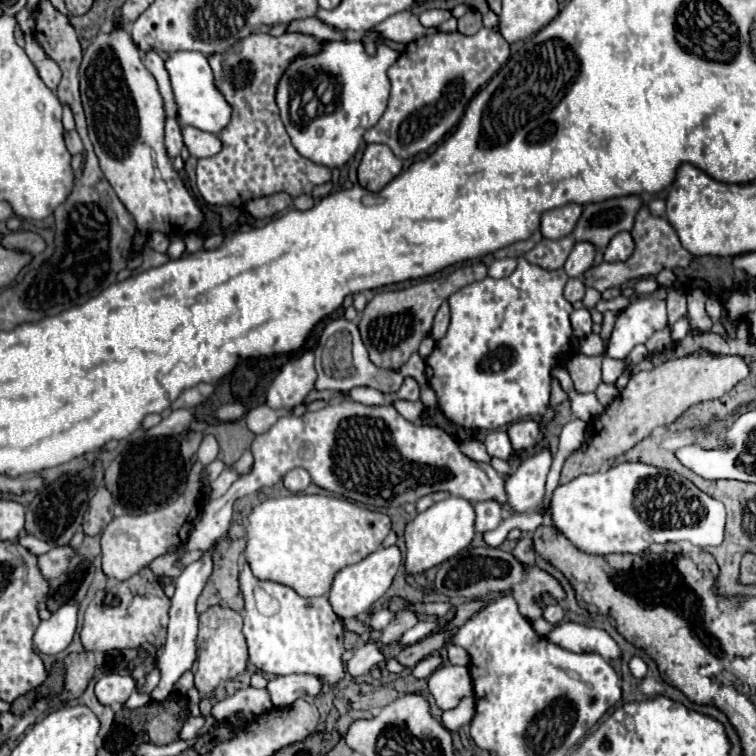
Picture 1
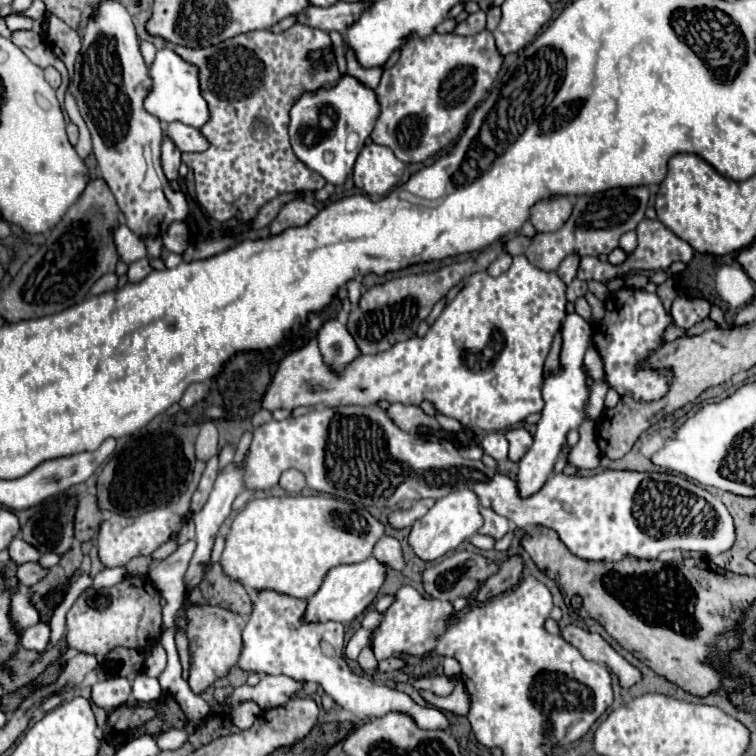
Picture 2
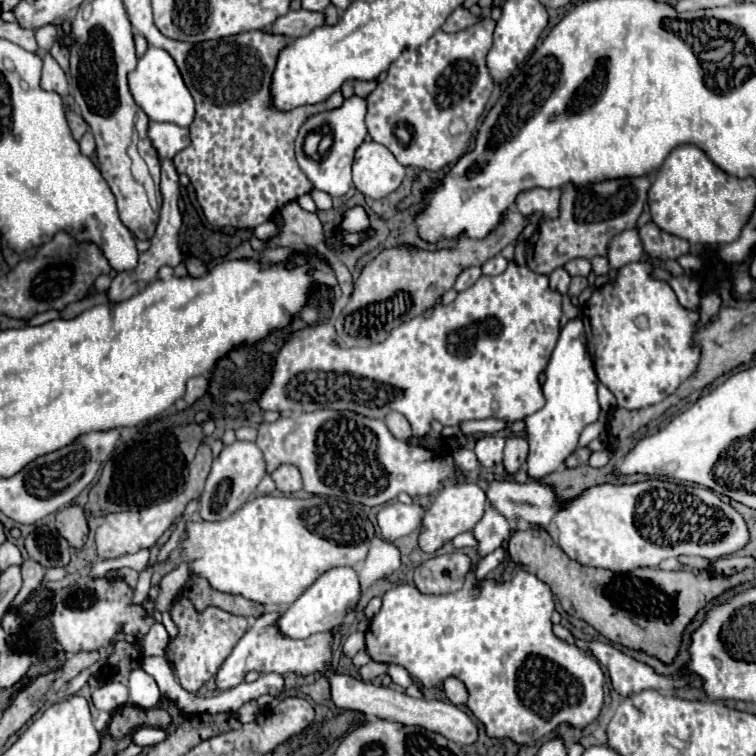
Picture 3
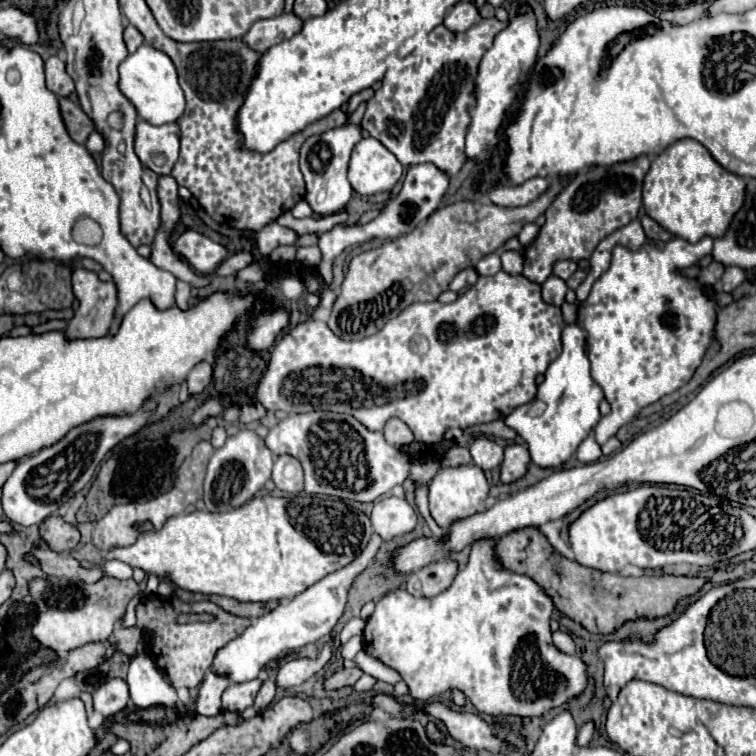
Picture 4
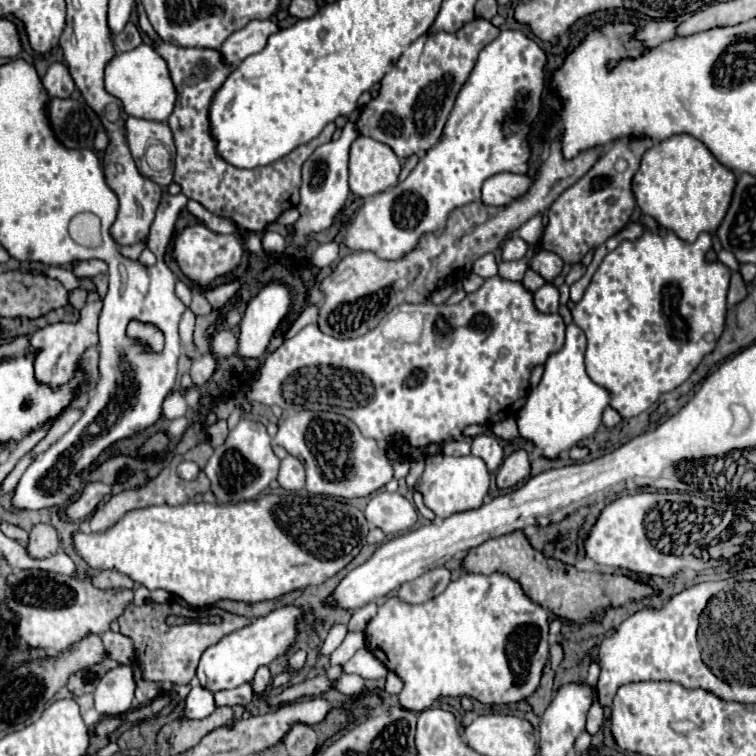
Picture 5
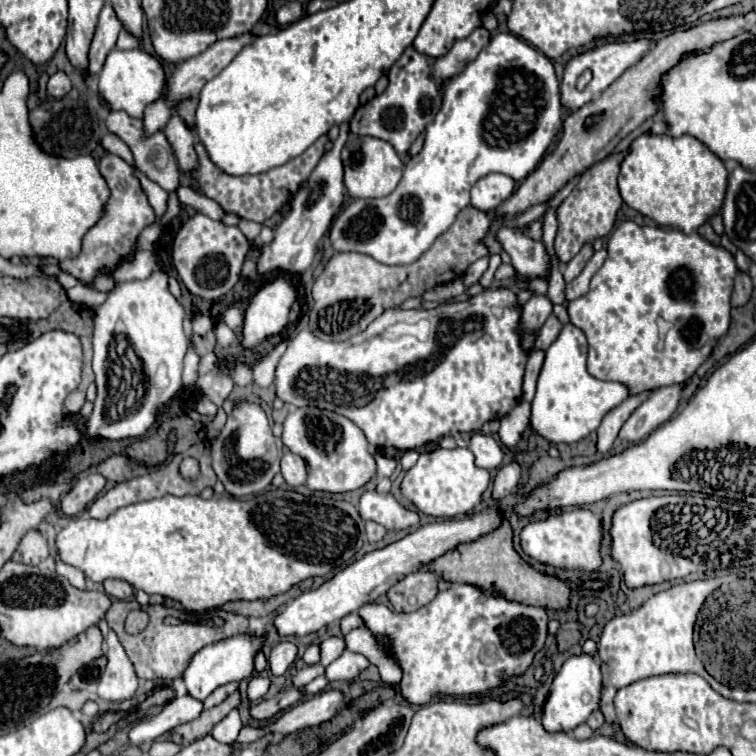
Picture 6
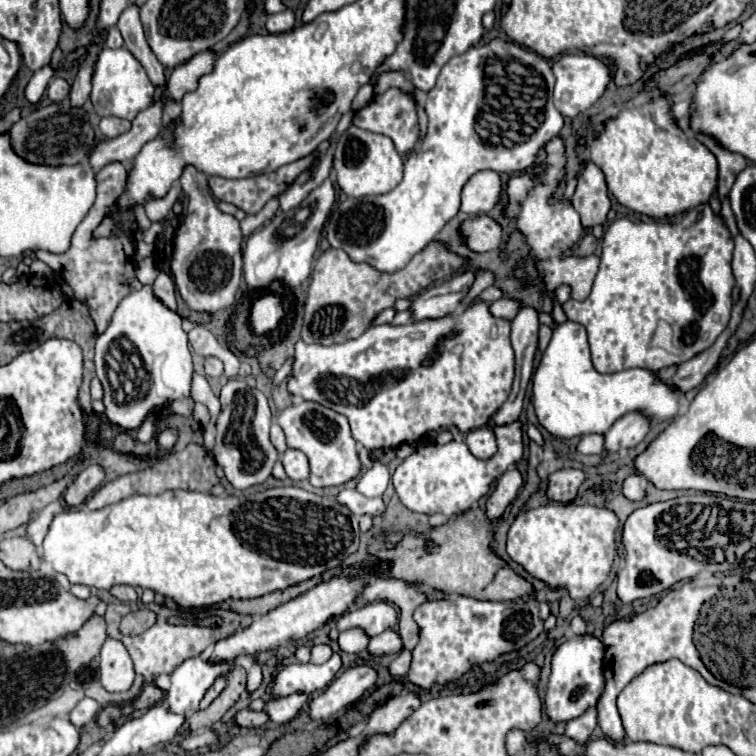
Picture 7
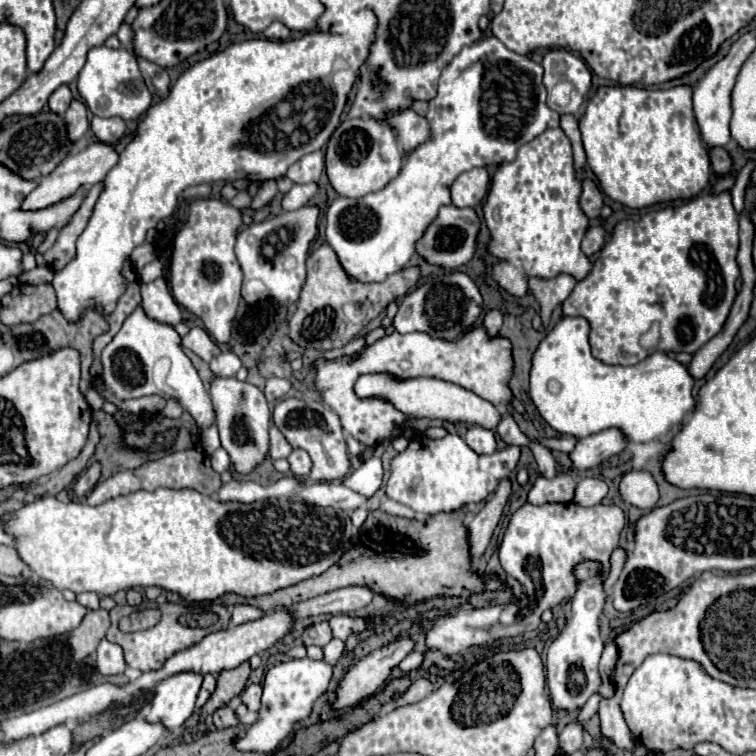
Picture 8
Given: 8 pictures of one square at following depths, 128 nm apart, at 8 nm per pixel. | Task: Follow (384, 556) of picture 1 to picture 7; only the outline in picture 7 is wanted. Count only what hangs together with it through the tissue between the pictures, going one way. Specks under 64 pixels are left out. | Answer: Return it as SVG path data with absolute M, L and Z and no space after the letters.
M192 656L184 660L170 676L172 686L166 692L164 702L174 712L196 712L204 692L218 676L226 676L234 666L236 660L228 660L228 664L208 664L208 658L204 656Z

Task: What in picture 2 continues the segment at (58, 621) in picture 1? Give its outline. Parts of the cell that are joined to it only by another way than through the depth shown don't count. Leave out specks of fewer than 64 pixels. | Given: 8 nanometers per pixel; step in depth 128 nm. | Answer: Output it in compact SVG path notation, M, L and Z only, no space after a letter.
M46 622L30 626L22 634L22 646L30 648L30 650L44 652L48 642L50 642L50 634L52 634L52 630L50 630L50 624L46 624Z

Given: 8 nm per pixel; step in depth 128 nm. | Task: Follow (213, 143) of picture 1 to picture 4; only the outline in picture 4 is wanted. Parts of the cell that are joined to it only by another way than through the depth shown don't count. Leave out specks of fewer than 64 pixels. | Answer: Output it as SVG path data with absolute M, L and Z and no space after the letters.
M144 120L136 126L136 154L144 166L156 174L170 174L180 150L180 128L178 124L152 126Z

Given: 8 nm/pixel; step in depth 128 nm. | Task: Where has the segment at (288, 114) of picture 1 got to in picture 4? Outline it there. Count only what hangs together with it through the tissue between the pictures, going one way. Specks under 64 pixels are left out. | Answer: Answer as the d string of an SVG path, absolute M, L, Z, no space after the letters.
M362 102L350 116L348 122L340 128L326 130L324 134L316 134L304 140L300 148L300 170L306 180L306 200L314 212L332 214L344 208L352 196L352 186L348 182L348 162L354 146L362 140L362 122L366 110L366 102Z

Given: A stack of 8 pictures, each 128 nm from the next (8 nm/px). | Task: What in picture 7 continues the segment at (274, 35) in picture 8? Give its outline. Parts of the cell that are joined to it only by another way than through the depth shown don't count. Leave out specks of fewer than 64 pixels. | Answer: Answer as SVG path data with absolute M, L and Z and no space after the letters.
M288 8L288 10L284 10L284 12L272 14L272 16L268 18L268 22L266 22L266 28L268 28L268 32L272 32L272 34L280 34L280 32L292 30L294 24L296 24L296 14L294 14L294 10Z

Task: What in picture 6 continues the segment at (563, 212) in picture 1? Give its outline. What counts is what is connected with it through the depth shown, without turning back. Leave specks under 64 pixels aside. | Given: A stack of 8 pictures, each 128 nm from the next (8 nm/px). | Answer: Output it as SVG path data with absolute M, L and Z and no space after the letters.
M488 174L474 184L470 204L478 210L494 210L514 192L514 184L516 182L510 176Z

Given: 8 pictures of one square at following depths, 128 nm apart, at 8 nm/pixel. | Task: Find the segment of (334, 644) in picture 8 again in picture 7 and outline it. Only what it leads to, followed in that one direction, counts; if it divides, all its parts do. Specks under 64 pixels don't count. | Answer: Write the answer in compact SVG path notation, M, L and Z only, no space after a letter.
M350 628L340 634L338 644L340 644L340 650L350 652L350 654L358 654L364 650L364 640L368 640L368 634L362 628Z

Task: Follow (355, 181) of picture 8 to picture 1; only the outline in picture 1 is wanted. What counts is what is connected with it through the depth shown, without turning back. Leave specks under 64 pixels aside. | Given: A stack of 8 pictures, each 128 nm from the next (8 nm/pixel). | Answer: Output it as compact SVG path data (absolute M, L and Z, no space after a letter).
M368 144L358 166L358 182L362 188L378 192L400 170L402 170L402 160L396 158L386 144Z

